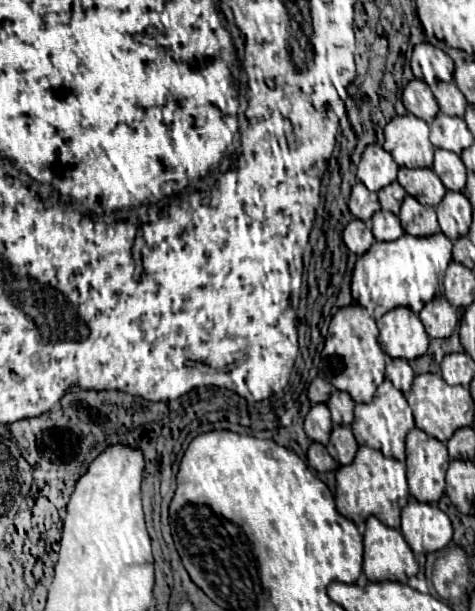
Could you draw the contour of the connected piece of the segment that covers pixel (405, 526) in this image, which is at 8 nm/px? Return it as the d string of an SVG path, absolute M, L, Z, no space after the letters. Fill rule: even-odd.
M410 500L402 508L402 534L413 552L436 552L452 540L452 524L436 504Z

